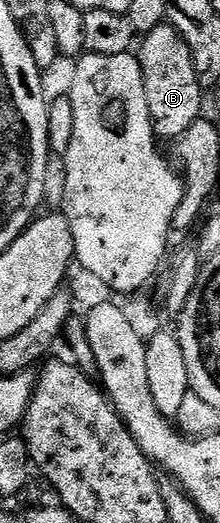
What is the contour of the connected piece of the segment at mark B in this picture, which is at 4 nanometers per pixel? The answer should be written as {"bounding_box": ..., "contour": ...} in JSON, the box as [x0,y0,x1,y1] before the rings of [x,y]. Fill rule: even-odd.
{"bounding_box":[135,23,203,139],"contour":[[[166,23],[140,38],[135,53],[143,71],[143,83],[147,91],[147,107],[153,116],[153,131],[158,138],[176,139],[202,116],[201,96],[203,90],[195,75],[195,63],[191,59],[191,47],[179,35],[179,31]]]}

